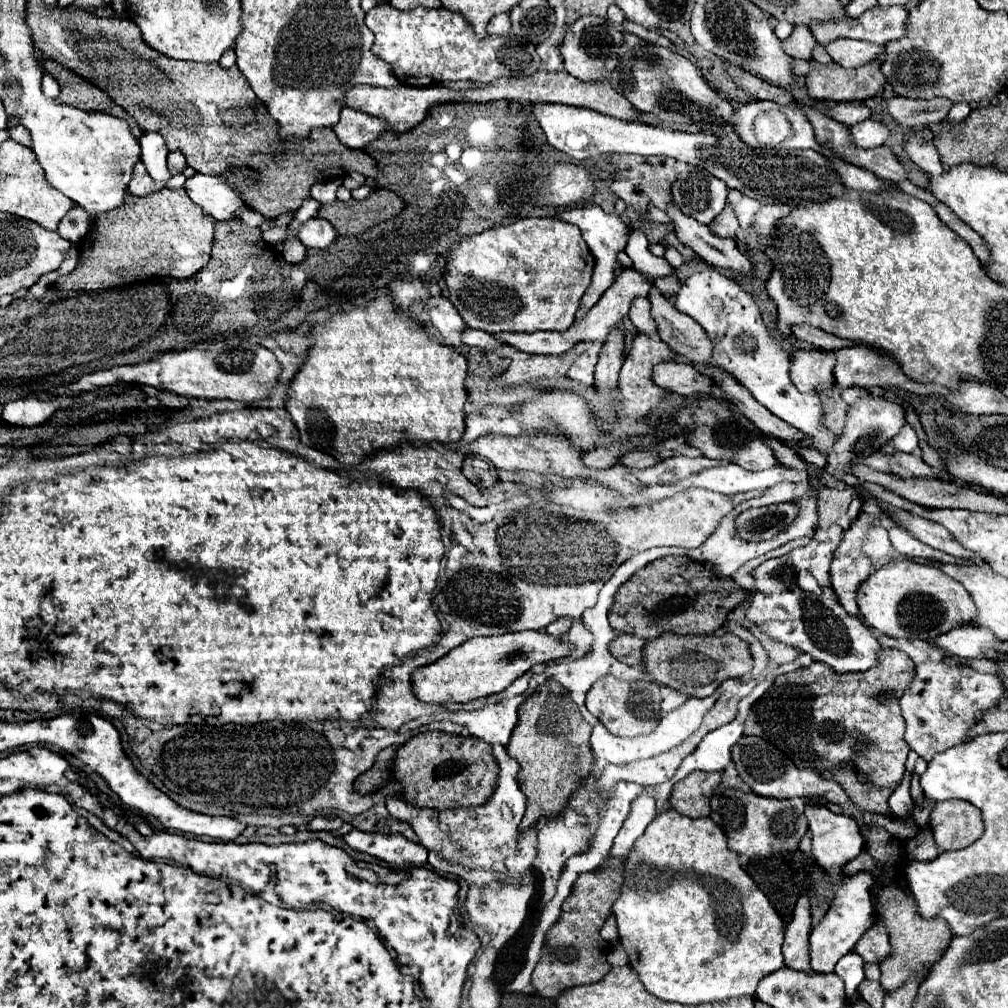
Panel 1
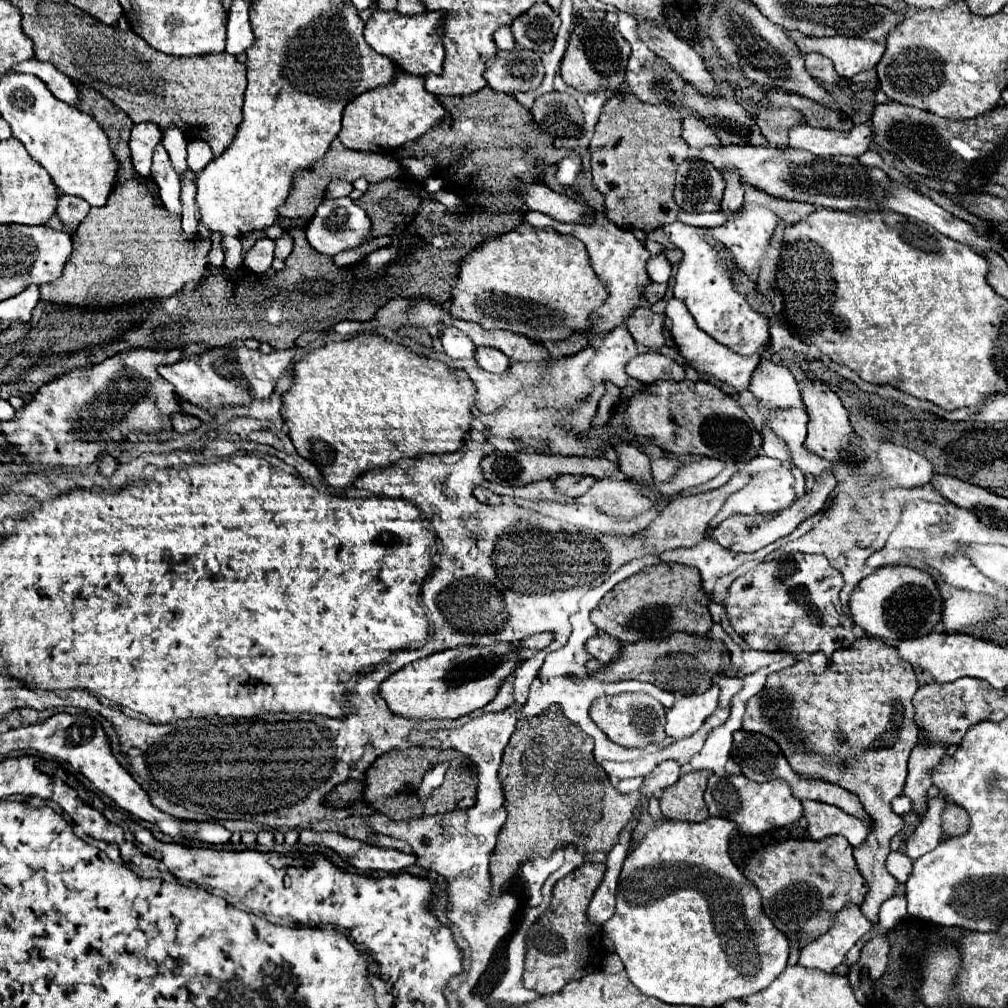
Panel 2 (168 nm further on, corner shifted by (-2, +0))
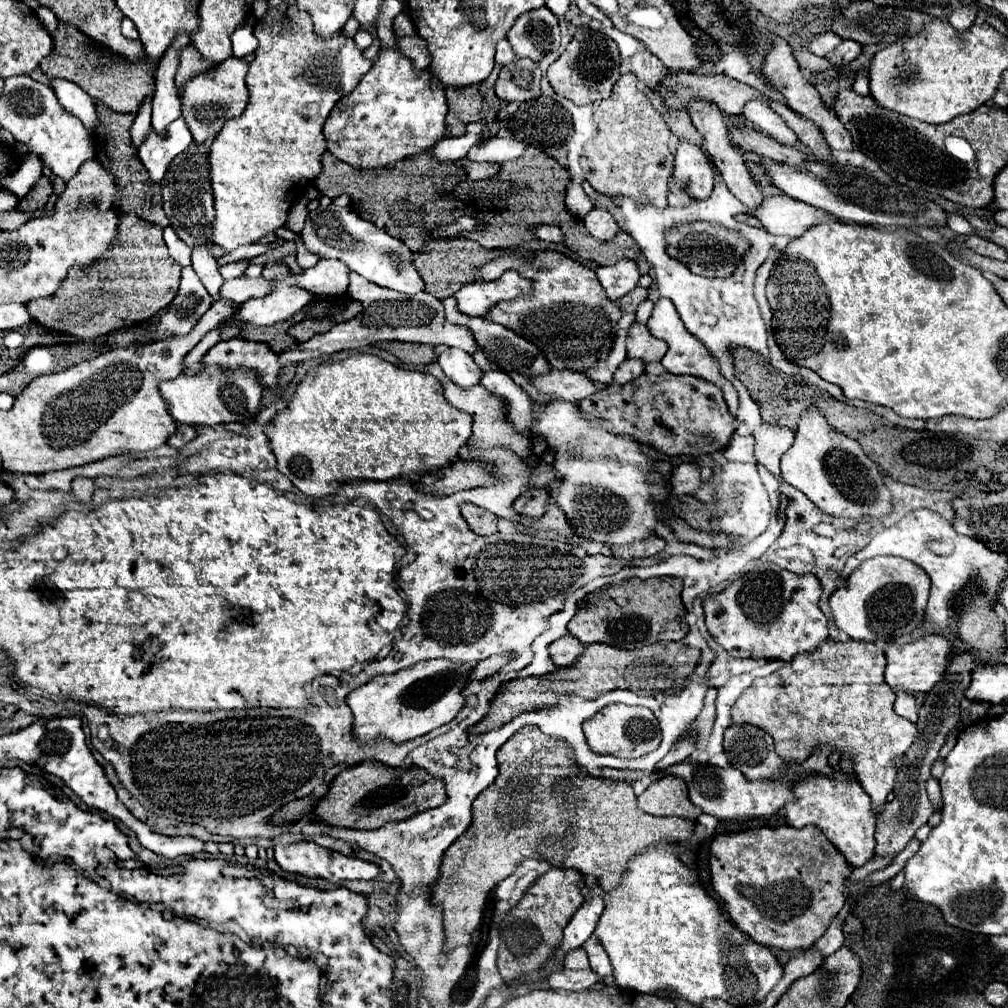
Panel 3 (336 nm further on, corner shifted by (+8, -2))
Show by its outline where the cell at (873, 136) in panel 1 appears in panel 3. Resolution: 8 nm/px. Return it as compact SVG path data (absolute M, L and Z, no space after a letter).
M763 98L749 100L743 108L743 116L749 122L753 122L755 126L769 132L777 142L781 142L785 146L797 146L795 132L781 120L781 116L769 106L767 100L763 100Z

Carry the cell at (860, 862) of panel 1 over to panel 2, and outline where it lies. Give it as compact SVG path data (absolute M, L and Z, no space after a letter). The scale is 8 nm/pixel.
M863 636L855 640L849 650L839 650L833 656L833 660L825 658L823 654L811 654L797 660L791 668L769 674L765 690L749 698L743 716L743 730L761 732L773 738L781 746L787 762L799 776L821 778L825 782L833 782L855 792L861 798L861 804L865 806L869 816L875 820L869 838L863 842L863 846L857 846L853 852L857 868L869 884L869 894L861 904L861 910L873 924L877 924L879 906L893 896L895 886L899 884L885 870L885 860L891 852L889 840L905 826L903 818L891 810L891 800L903 792L903 784L907 778L907 760L911 750L919 742L919 730L917 726L913 726L913 706L911 706L917 688L919 682L915 670L909 662L905 662L899 656L897 648L885 644L883 640Z

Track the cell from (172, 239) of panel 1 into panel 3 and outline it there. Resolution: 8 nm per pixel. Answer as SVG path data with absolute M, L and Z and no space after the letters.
M121 214L119 240L115 240L111 252L107 252L107 256L99 260L99 264L91 264L91 268L71 270L71 276L67 276L63 288L59 288L55 296L47 300L31 300L31 304L27 304L27 310L35 322L43 324L51 332L89 340L107 334L115 328L121 328L123 324L151 318L161 308L165 308L167 302L175 298L175 292L179 290L179 280L181 280L181 266L175 264L167 252L167 246L163 242L163 228L159 228L157 224L147 224L137 216Z

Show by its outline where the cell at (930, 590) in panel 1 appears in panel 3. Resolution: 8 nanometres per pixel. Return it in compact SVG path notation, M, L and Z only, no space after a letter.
M875 556L861 562L845 584L831 594L829 608L835 626L849 638L875 642L911 634L923 622L927 596L929 578L917 564L897 556Z

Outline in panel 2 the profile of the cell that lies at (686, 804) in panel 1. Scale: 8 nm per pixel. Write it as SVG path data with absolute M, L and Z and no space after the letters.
M709 772L683 774L677 784L669 786L661 794L659 802L663 816L671 820L687 820L687 822L701 822L709 818L703 800L707 780L709 780Z

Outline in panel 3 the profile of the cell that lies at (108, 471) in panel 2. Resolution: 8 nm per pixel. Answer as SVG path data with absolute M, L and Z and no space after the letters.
M75 478L71 482L71 494L79 502L87 504L91 500L91 494L93 494L93 480L89 480L89 478Z

